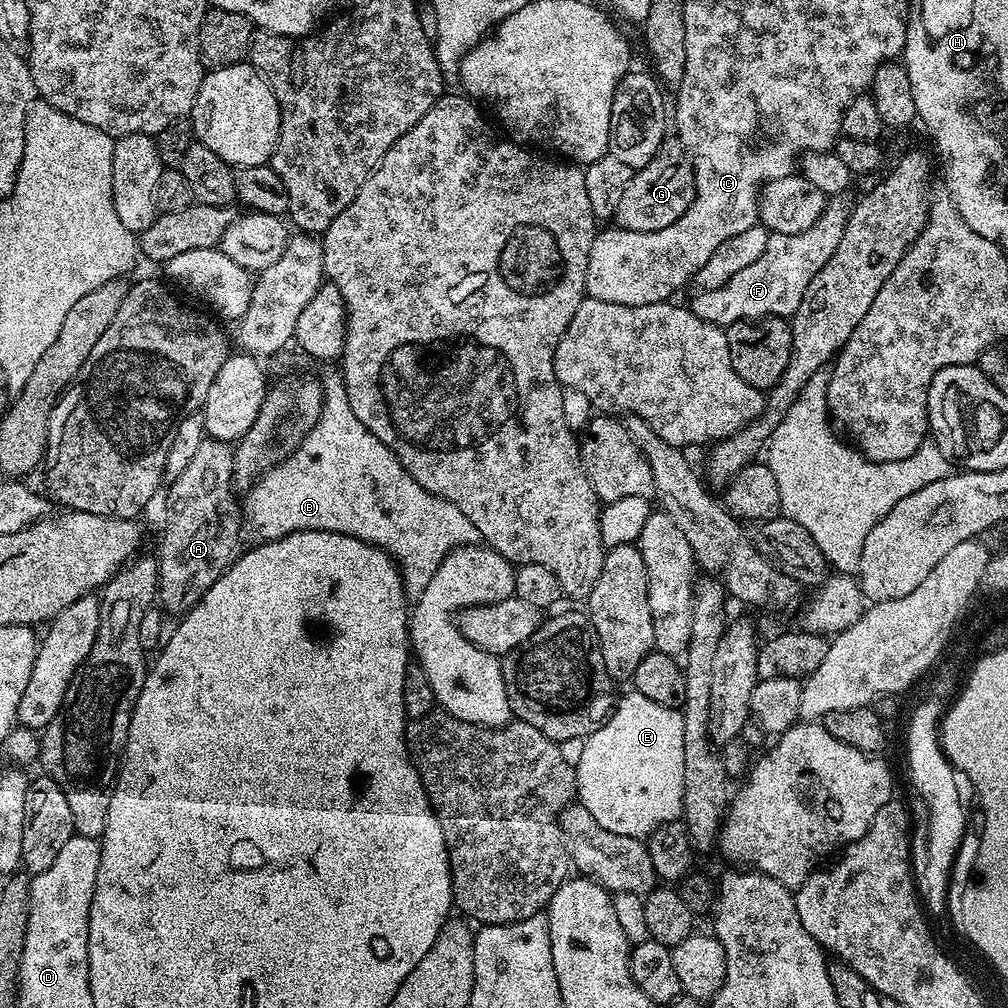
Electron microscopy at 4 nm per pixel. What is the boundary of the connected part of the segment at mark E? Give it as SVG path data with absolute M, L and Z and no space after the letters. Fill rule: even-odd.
M628 690L628 693L621 695L617 699L612 713L605 720L604 725L598 730L591 732L589 736L584 737L579 745L580 757L574 760L576 770L576 796L578 803L586 810L590 810L590 814L594 814L594 822L598 822L598 826L602 826L602 830L610 830L610 834L626 834L627 836L639 836L647 838L652 835L656 829L662 827L663 824L669 824L672 820L681 819L684 811L684 784L683 784L683 730L684 730L684 713L683 711L667 708L666 706L658 706L658 702L650 702L650 698L646 698L640 692Z

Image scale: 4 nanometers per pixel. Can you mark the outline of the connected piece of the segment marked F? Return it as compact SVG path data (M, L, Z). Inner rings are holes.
M836 198L831 201L833 204L825 203L812 228L805 232L771 233L766 250L762 250L758 262L750 262L746 270L738 270L738 274L734 274L726 286L718 286L718 290L695 293L696 297L690 301L694 315L721 326L755 322L770 316L791 318L798 310L810 282L814 282L818 270L830 262L830 254L834 254L834 250L838 250L838 242L842 242L842 230L849 213L842 201Z

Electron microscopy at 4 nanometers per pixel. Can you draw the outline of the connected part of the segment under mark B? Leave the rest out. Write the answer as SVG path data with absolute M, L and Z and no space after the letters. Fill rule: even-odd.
M339 371L328 372L324 376L324 380L322 379L322 401L323 400L324 405L318 408L315 423L308 428L309 432L301 438L300 445L298 445L281 464L274 465L264 477L261 475L259 479L255 481L257 484L253 486L252 493L248 496L248 508L246 504L247 523L248 520L252 523L253 530L260 535L259 539L264 542L269 540L281 540L283 536L289 536L295 532L333 532L334 534L353 536L367 544L375 544L376 547L384 549L384 551L396 561L400 574L404 578L405 597L418 598L426 590L426 586L430 586L430 580L434 578L438 566L442 566L442 562L445 558L458 546L477 539L476 528L470 522L470 518L466 518L466 514L462 514L462 510L458 510L458 506L454 506L450 502L446 502L442 498L438 498L434 494L430 494L426 491L426 489L404 469L396 453L393 452L387 444L378 442L378 438L374 438L374 434L370 434L370 430L366 430L366 426L362 426L362 422L358 422L358 418L354 414L354 410L348 401L344 377Z

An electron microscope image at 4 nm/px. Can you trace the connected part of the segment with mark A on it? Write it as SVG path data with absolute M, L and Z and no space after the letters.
M205 438L186 470L167 485L168 517L164 520L164 541L158 551L158 604L165 613L193 607L236 559L242 508L236 505L232 493L235 476L233 445Z

